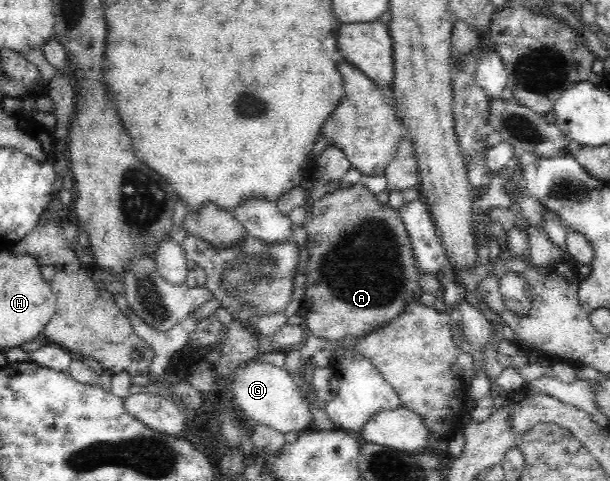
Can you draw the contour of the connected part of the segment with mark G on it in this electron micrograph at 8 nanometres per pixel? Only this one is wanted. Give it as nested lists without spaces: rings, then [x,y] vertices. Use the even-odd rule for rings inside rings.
[[[260,360],[246,363],[230,376],[228,379],[232,389],[232,404],[242,415],[246,415],[250,422],[255,425],[262,425],[272,428],[283,435],[288,432],[300,434],[301,430],[308,428],[312,423],[310,408],[300,393],[298,386],[294,383],[294,378],[283,367],[276,367],[271,363]]]

